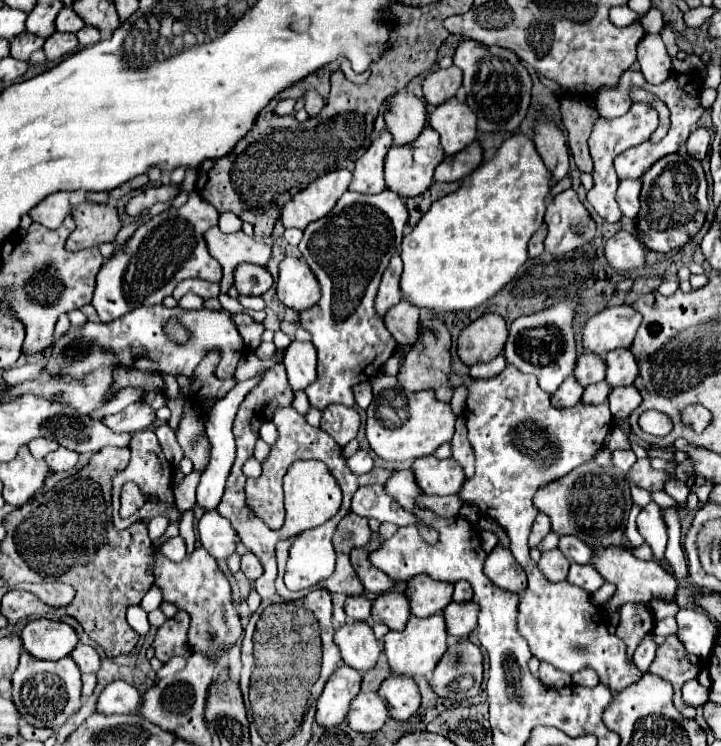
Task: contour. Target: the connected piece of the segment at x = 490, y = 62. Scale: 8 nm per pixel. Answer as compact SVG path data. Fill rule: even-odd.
M463 40L455 50L453 64L463 72L467 106L479 118L479 132L515 132L523 122L531 102L531 76L519 58L507 48Z

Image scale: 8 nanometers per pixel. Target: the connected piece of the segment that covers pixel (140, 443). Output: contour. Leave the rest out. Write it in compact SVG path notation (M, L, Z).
M147 428L147 430L141 430L141 432L135 432L135 434L131 436L129 450L131 450L131 460L129 460L129 464L127 464L125 470L121 470L119 474L115 474L113 484L121 488L127 480L129 480L129 482L135 482L135 484L139 484L141 488L145 488L147 494L155 496L155 502L151 504L151 510L147 510L147 512L143 512L143 510L141 510L141 512L135 512L135 514L131 516L133 520L131 520L131 518L127 518L127 520L119 518L119 506L115 506L115 502L113 502L113 526L115 526L117 530L123 530L123 528L127 528L129 524L137 522L139 518L153 518L153 516L159 516L159 514L165 514L171 524L179 522L181 516L179 516L179 510L177 510L175 498L173 498L173 474L175 474L175 470L173 470L173 466L169 464L169 460L167 460L165 456L161 458L163 450L161 450L161 446L159 446L159 440L157 440L155 432L149 430L149 428Z

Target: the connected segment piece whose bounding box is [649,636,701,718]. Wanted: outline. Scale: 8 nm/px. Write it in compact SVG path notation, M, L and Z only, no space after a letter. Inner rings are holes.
M667 636L665 642L657 648L657 656L649 668L651 674L667 680L673 684L673 702L675 708L685 716L685 718L695 718L696 709L687 706L681 700L681 686L687 680L693 680L701 672L701 660L695 658L693 654L687 654L683 648L683 642L677 636Z

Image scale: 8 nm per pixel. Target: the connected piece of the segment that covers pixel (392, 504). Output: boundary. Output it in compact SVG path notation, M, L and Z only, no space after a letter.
M379 484L361 486L353 496L351 512L365 518L377 518L379 522L393 522L397 526L417 526L421 538L425 538L429 544L437 542L435 530L425 526L415 514L403 510L391 496L385 494L385 488Z

